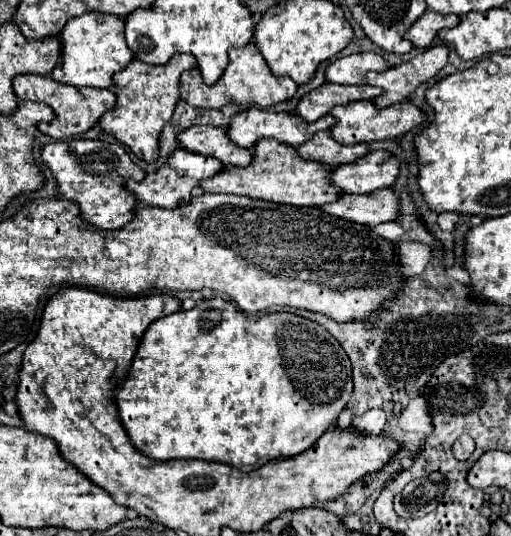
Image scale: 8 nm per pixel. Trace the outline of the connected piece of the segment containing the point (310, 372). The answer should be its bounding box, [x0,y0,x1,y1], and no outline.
[115,298,353,472]

